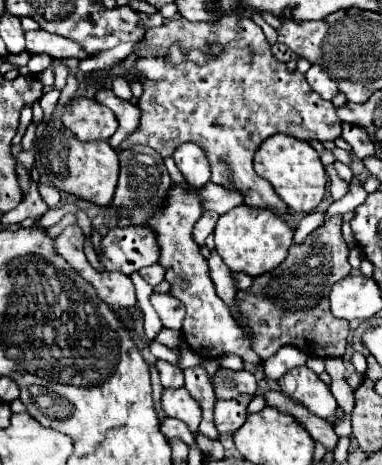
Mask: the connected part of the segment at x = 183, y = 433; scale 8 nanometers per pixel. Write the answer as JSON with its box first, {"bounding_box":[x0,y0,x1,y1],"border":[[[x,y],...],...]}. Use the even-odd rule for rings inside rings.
{"bounding_box":[160,418,194,446],"border":[[[164,418],[160,422],[160,432],[172,440],[172,438],[180,438],[182,442],[186,442],[188,446],[194,444],[194,434],[186,428],[186,424],[182,424],[182,420],[176,420],[176,418]]]}

